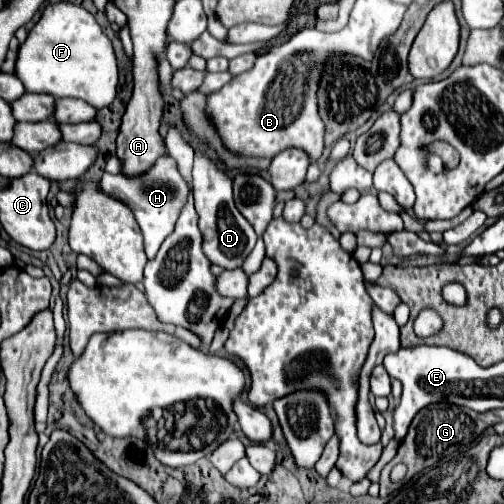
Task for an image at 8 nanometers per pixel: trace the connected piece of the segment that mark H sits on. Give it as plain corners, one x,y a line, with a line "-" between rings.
163,156
155,162
155,166
137,178
127,178
123,174
109,174
105,172
101,182
99,182
101,190
115,196
117,200
121,200
123,204
127,204
131,208
131,212
135,214
139,228
143,232
143,242
145,242
145,254
149,260
155,258
159,246
163,244
163,240
171,234
171,230
175,228
177,216
181,214
181,208
187,202
187,194
189,194
189,186
187,182
181,178
177,164
173,162
171,156

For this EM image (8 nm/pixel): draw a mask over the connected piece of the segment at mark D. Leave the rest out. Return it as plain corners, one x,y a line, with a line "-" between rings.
195,154
193,166
193,188
195,188
195,210
199,216
199,230
203,236
203,250
211,264
217,264
225,270
235,270
243,266
243,260
249,256
257,242
253,226
241,216
233,202
231,178
221,172
209,158

